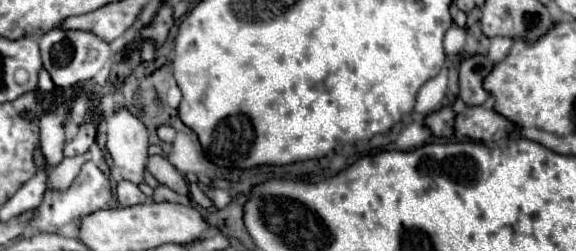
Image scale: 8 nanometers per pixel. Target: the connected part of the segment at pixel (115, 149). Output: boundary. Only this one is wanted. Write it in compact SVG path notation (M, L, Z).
M119 108L115 114L105 116L107 124L107 150L121 176L133 184L143 180L147 164L149 132L145 124L133 116L127 108Z

